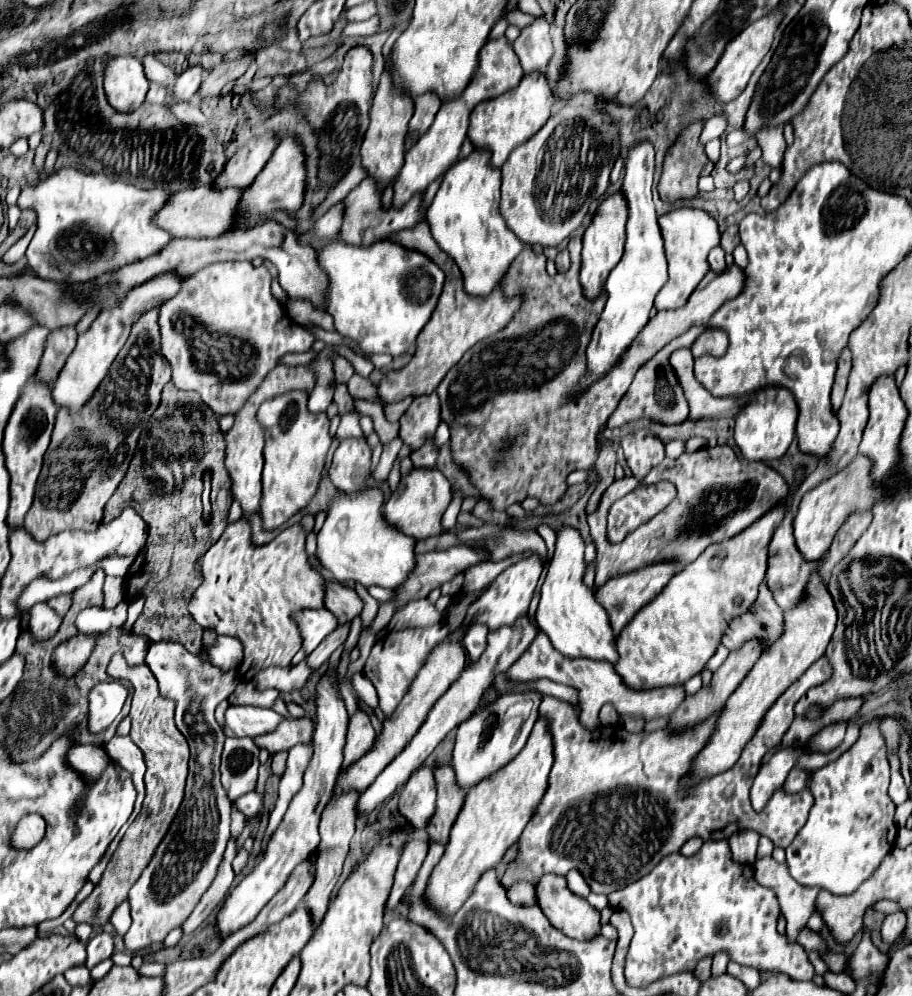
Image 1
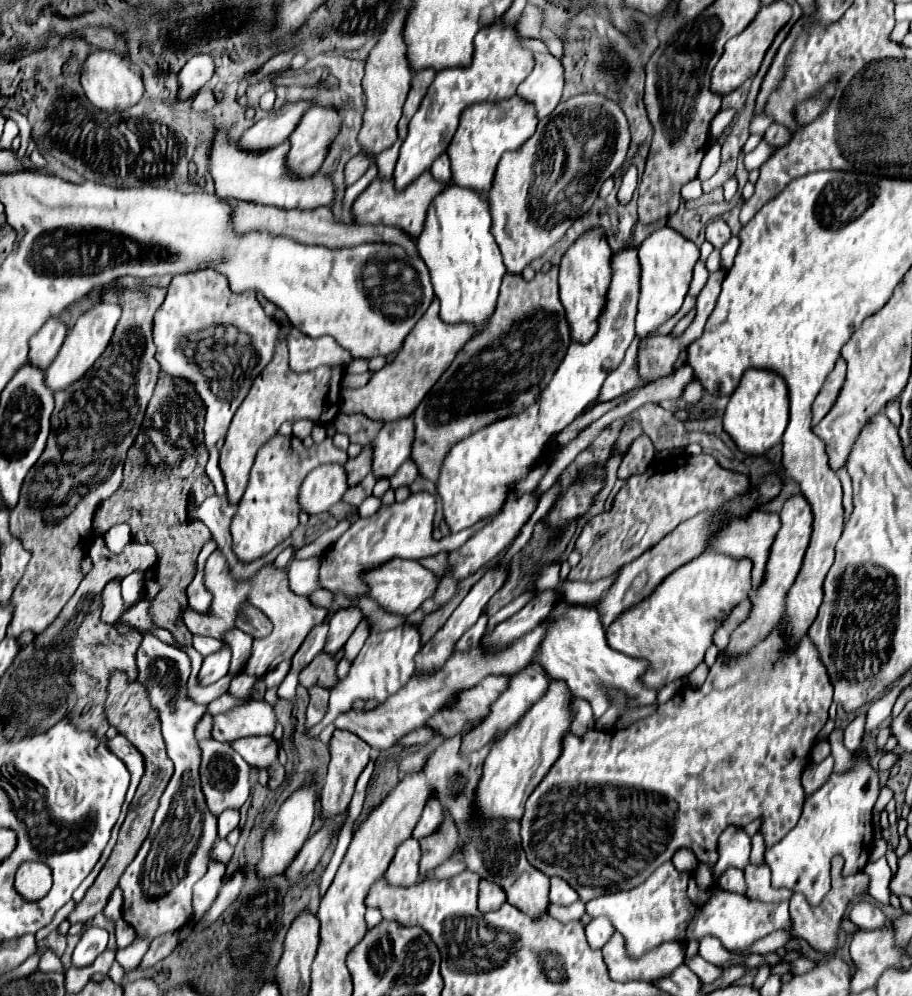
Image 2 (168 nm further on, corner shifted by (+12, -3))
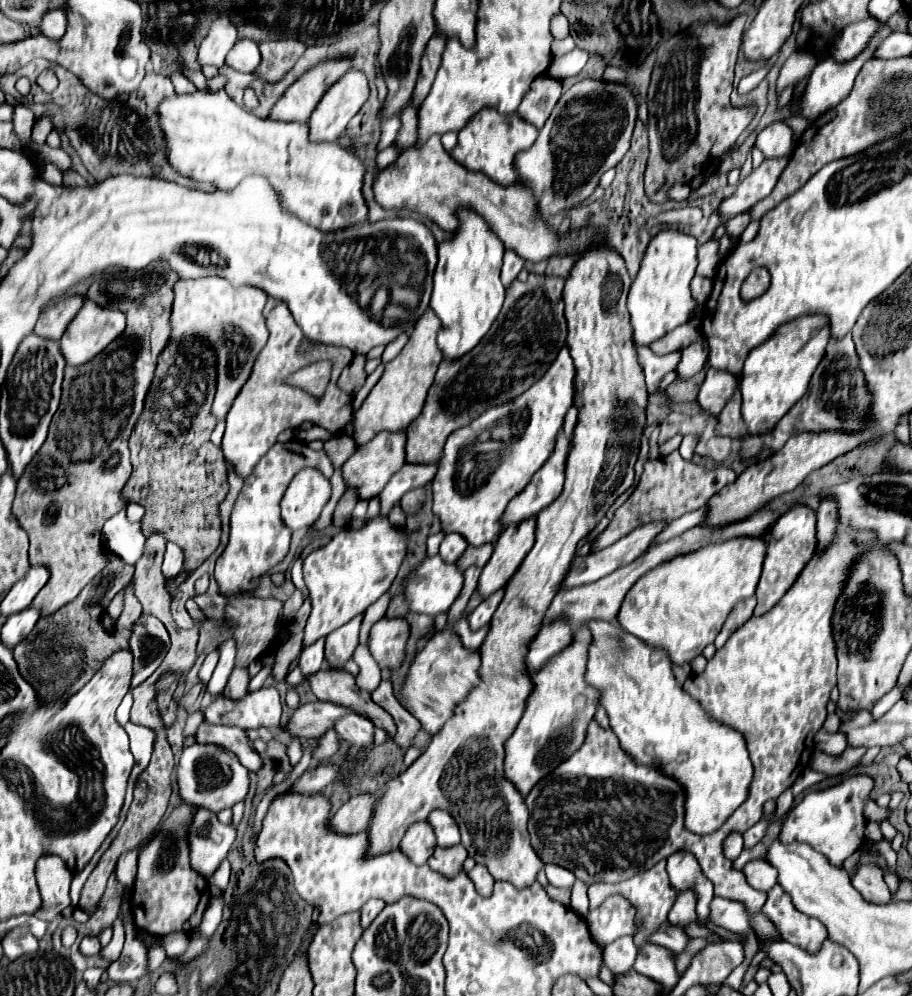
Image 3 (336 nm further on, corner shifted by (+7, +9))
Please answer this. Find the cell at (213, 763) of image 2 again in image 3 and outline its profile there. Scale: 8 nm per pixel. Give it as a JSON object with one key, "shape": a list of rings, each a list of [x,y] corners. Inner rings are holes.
{"shape":[[[190,745],[184,749],[178,761],[178,785],[180,797],[186,803],[206,807],[210,811],[222,811],[234,807],[238,801],[244,801],[250,787],[250,773],[240,765],[234,753],[220,749],[218,745]]]}

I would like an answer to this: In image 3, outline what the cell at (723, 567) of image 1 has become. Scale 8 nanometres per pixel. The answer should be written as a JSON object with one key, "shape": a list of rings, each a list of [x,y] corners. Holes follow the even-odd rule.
{"shape":[[[740,537],[662,563],[632,585],[618,611],[618,623],[646,645],[666,649],[672,663],[690,663],[708,643],[714,643],[732,607],[754,595],[764,555],[764,539]]]}

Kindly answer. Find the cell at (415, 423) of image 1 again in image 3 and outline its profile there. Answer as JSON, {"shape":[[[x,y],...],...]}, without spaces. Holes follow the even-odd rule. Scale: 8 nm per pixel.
{"shape":[[[402,429],[400,433],[378,433],[372,441],[368,441],[368,445],[358,447],[356,453],[342,465],[348,487],[358,487],[360,499],[372,499],[380,495],[390,477],[406,463],[404,443],[406,443],[406,431]]]}

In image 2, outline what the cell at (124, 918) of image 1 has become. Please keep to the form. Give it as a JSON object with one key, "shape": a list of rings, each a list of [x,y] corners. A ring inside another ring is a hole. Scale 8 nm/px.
{"shape":[[[117,887],[113,893],[111,893],[111,897],[109,897],[109,903],[107,903],[107,907],[105,907],[105,917],[109,917],[109,919],[119,919],[121,917],[121,905],[123,905],[123,893],[121,893],[121,889]]]}

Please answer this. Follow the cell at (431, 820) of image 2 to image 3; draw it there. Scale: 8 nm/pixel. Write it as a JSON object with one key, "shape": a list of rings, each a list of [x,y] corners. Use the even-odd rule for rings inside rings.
{"shape":[[[434,809],[428,819],[426,819],[434,833],[436,833],[436,841],[440,847],[450,847],[450,845],[458,845],[460,843],[460,831],[458,831],[458,825],[456,821],[450,817],[448,811],[442,811],[442,809]]]}

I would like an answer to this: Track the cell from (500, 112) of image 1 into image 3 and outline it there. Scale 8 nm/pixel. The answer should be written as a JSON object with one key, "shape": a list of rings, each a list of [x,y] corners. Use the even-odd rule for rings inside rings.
{"shape":[[[480,109],[464,129],[458,133],[458,145],[450,151],[450,155],[470,171],[480,171],[488,175],[498,185],[514,185],[518,181],[518,173],[512,165],[514,155],[522,149],[528,149],[538,137],[538,129],[534,125],[528,125],[520,117],[520,113],[512,113],[512,117],[504,117],[502,113],[496,113],[496,109]]]}

